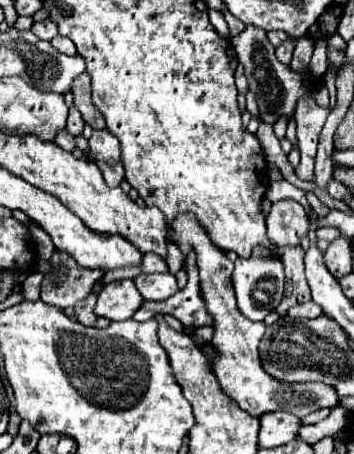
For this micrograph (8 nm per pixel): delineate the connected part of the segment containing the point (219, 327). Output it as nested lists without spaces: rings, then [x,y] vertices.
[[[181,214],[171,224],[171,234],[167,236],[169,242],[177,244],[183,256],[187,256],[191,250],[197,256],[197,268],[199,268],[199,288],[201,296],[205,300],[205,308],[209,316],[213,318],[213,338],[211,346],[215,348],[215,358],[211,360],[213,374],[217,376],[219,386],[227,396],[231,396],[245,412],[259,418],[265,412],[277,412],[285,410],[293,416],[305,418],[315,408],[335,408],[337,404],[337,392],[323,384],[323,382],[305,382],[305,384],[287,384],[281,380],[271,378],[259,362],[259,342],[265,332],[263,322],[251,322],[245,316],[239,314],[235,292],[231,284],[231,272],[233,262],[211,242],[207,230],[197,222],[193,214]]]

